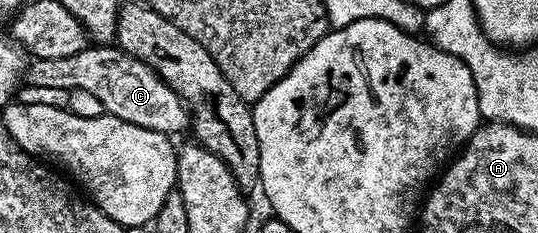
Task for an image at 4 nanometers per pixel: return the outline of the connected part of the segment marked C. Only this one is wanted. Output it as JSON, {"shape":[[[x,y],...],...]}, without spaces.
{"shape":[[[89,46],[78,54],[70,54],[70,58],[42,58],[33,59],[24,69],[22,77],[23,83],[27,86],[50,86],[54,90],[87,90],[89,94],[94,94],[98,102],[102,102],[105,113],[114,118],[122,118],[122,122],[134,122],[134,126],[146,126],[148,130],[158,130],[165,134],[180,132],[189,127],[190,117],[188,109],[166,86],[166,82],[156,73],[153,68],[146,66],[138,58],[126,54],[118,46]]]}

